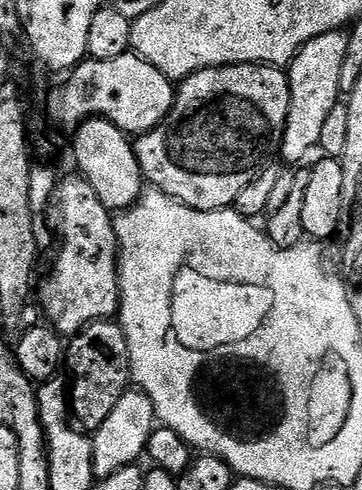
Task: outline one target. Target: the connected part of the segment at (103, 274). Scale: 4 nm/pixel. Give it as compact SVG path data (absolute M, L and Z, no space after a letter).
M73 174L59 181L58 191L58 208L60 204L60 232L58 228L58 236L64 241L60 244L60 253L56 256L56 261L52 264L52 269L48 272L48 277L41 279L38 284L38 303L42 309L43 315L46 317L47 323L55 328L61 336L71 338L76 333L82 331L88 324L94 323L96 320L112 320L120 310L120 244L116 240L116 226L114 223L113 213L108 211L106 206L102 206L102 202L98 198L98 194L94 194L94 190L90 186L90 182L86 182L86 178L79 174Z

